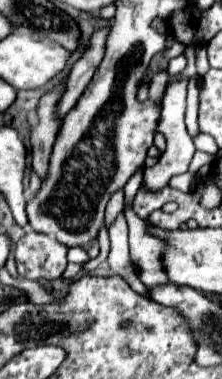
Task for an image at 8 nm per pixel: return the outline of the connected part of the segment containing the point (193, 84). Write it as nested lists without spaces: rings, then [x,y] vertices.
[[[200,76],[190,78],[188,82],[188,106],[186,106],[186,126],[192,136],[196,136],[198,122],[196,122],[196,112],[198,112],[198,96],[200,96]]]

